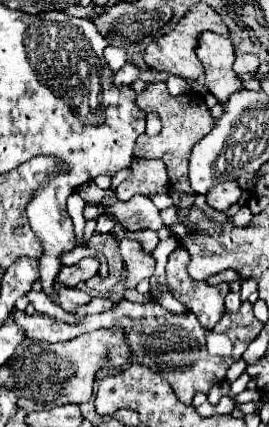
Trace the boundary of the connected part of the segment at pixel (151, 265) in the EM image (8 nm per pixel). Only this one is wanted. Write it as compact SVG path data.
M123 240L119 244L121 248L121 256L125 260L127 266L127 280L125 280L125 288L137 288L137 284L145 278L149 278L155 270L155 260L151 254L145 254L139 246L137 240Z

